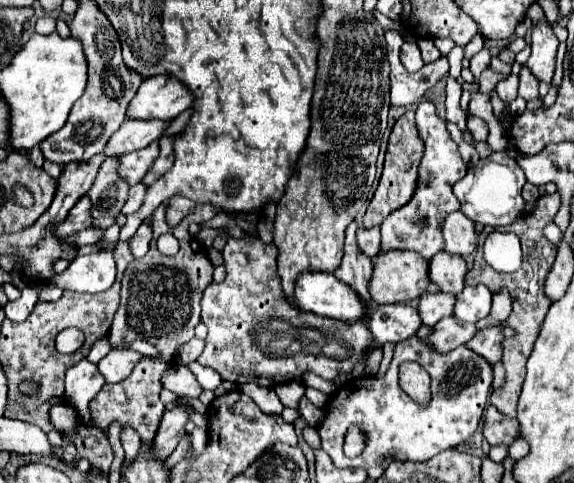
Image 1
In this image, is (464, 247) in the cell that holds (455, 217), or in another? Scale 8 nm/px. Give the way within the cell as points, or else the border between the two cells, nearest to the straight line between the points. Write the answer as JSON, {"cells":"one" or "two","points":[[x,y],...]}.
{"cells":"one","points":[[457,232]]}

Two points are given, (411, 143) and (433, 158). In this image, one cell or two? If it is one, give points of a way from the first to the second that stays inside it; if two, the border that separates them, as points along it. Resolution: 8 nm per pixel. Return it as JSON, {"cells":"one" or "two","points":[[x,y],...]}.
{"cells":"two","points":[[384,221],[388,214],[408,203],[409,199],[413,196],[413,191],[416,189],[417,171],[424,155],[425,146],[418,134],[415,112]]}

